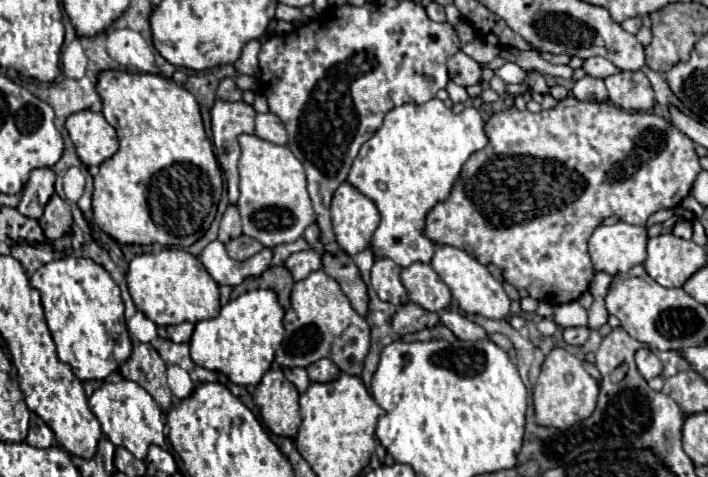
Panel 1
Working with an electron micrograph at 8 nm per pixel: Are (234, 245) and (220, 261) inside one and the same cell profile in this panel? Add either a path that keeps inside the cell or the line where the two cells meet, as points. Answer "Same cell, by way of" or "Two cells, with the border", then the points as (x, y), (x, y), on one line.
Two cells, with the border (226, 244), (229, 257), (237, 261), (250, 259), (259, 251), (262, 251), (264, 247)

